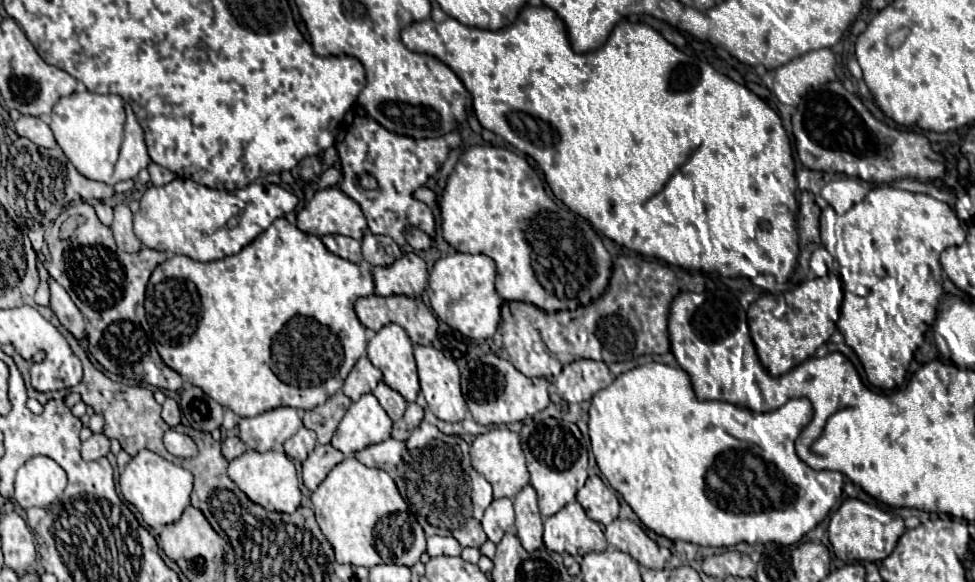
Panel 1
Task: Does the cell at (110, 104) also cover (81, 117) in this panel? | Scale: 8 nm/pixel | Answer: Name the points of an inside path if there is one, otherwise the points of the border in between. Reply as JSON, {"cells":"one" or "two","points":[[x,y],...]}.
{"cells":"one","points":[[105,101]]}

